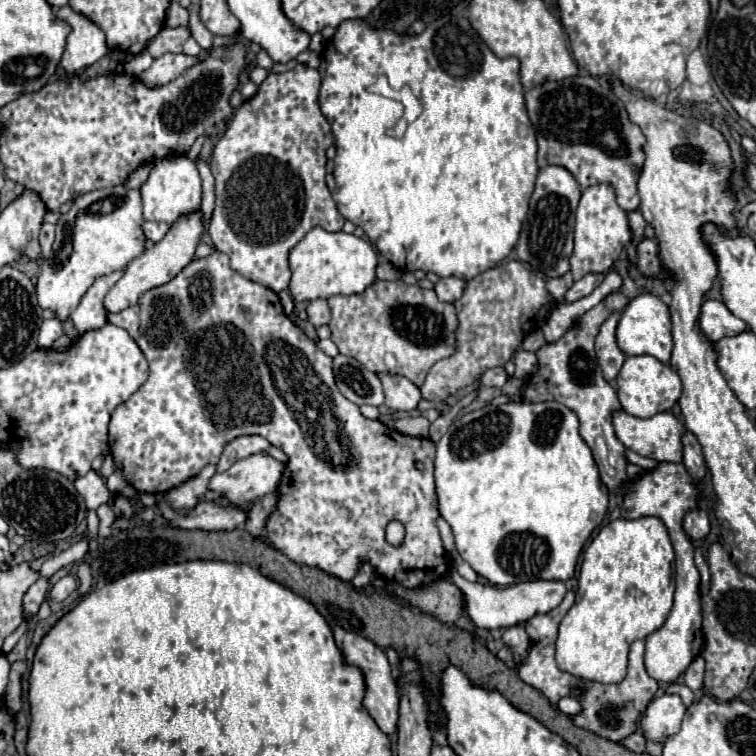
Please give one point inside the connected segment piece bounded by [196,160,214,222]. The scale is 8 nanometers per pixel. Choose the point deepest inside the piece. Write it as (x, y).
(207, 206)

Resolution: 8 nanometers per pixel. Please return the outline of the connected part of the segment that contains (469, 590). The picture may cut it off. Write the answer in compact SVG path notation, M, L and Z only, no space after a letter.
M454 568L448 574L448 580L452 584L456 584L466 600L466 614L472 618L472 622L478 628L486 628L486 630L496 630L496 628L510 628L514 624L522 624L526 620L530 620L536 614L546 614L552 608L556 608L564 594L566 594L566 586L564 582L548 582L548 580L534 580L534 582L522 582L522 584L514 584L508 588L496 588L492 584L480 584L480 582L468 582L464 580Z

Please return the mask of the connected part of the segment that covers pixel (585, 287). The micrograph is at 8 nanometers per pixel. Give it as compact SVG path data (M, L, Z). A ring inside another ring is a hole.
M588 274L588 276L582 276L580 280L576 280L572 284L572 288L568 288L568 292L564 294L564 304L566 302L576 302L584 296L588 296L596 286L600 286L600 282L604 280L604 274Z

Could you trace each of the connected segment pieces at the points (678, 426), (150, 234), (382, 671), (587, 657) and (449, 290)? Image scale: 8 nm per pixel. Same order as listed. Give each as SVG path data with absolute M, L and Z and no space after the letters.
M616 410L616 412L612 412L612 424L614 424L618 440L626 448L638 452L640 456L648 456L658 462L682 462L680 438L686 430L684 430L684 424L672 412L658 412L650 418L636 418L636 416L626 414L624 410Z
M144 222L142 224L142 232L148 240L158 242L166 232L168 232L168 224L166 222Z
M334 626L332 632L334 632L336 646L344 654L344 662L360 668L362 674L364 674L364 684L366 684L366 694L364 694L364 700L362 700L364 708L370 712L370 716L374 718L374 722L378 724L378 728L382 732L392 734L396 730L396 724L398 724L398 690L396 690L396 682L392 680L390 664L388 664L388 658L384 654L384 650L380 650L374 642L370 642L370 640L366 640L366 638L354 634L354 632L348 632L340 626Z
M642 516L636 520L618 518L606 524L590 542L590 546L584 550L576 600L574 606L564 616L564 620L560 622L560 632L556 640L558 668L572 676L602 684L616 684L624 680L628 664L628 646L638 638L646 638L664 624L672 608L672 596L674 596L674 548L670 544L664 522L656 516Z
M440 278L436 284L434 284L434 292L438 296L438 300L442 302L454 302L462 296L464 292L464 280L458 280L458 278Z

